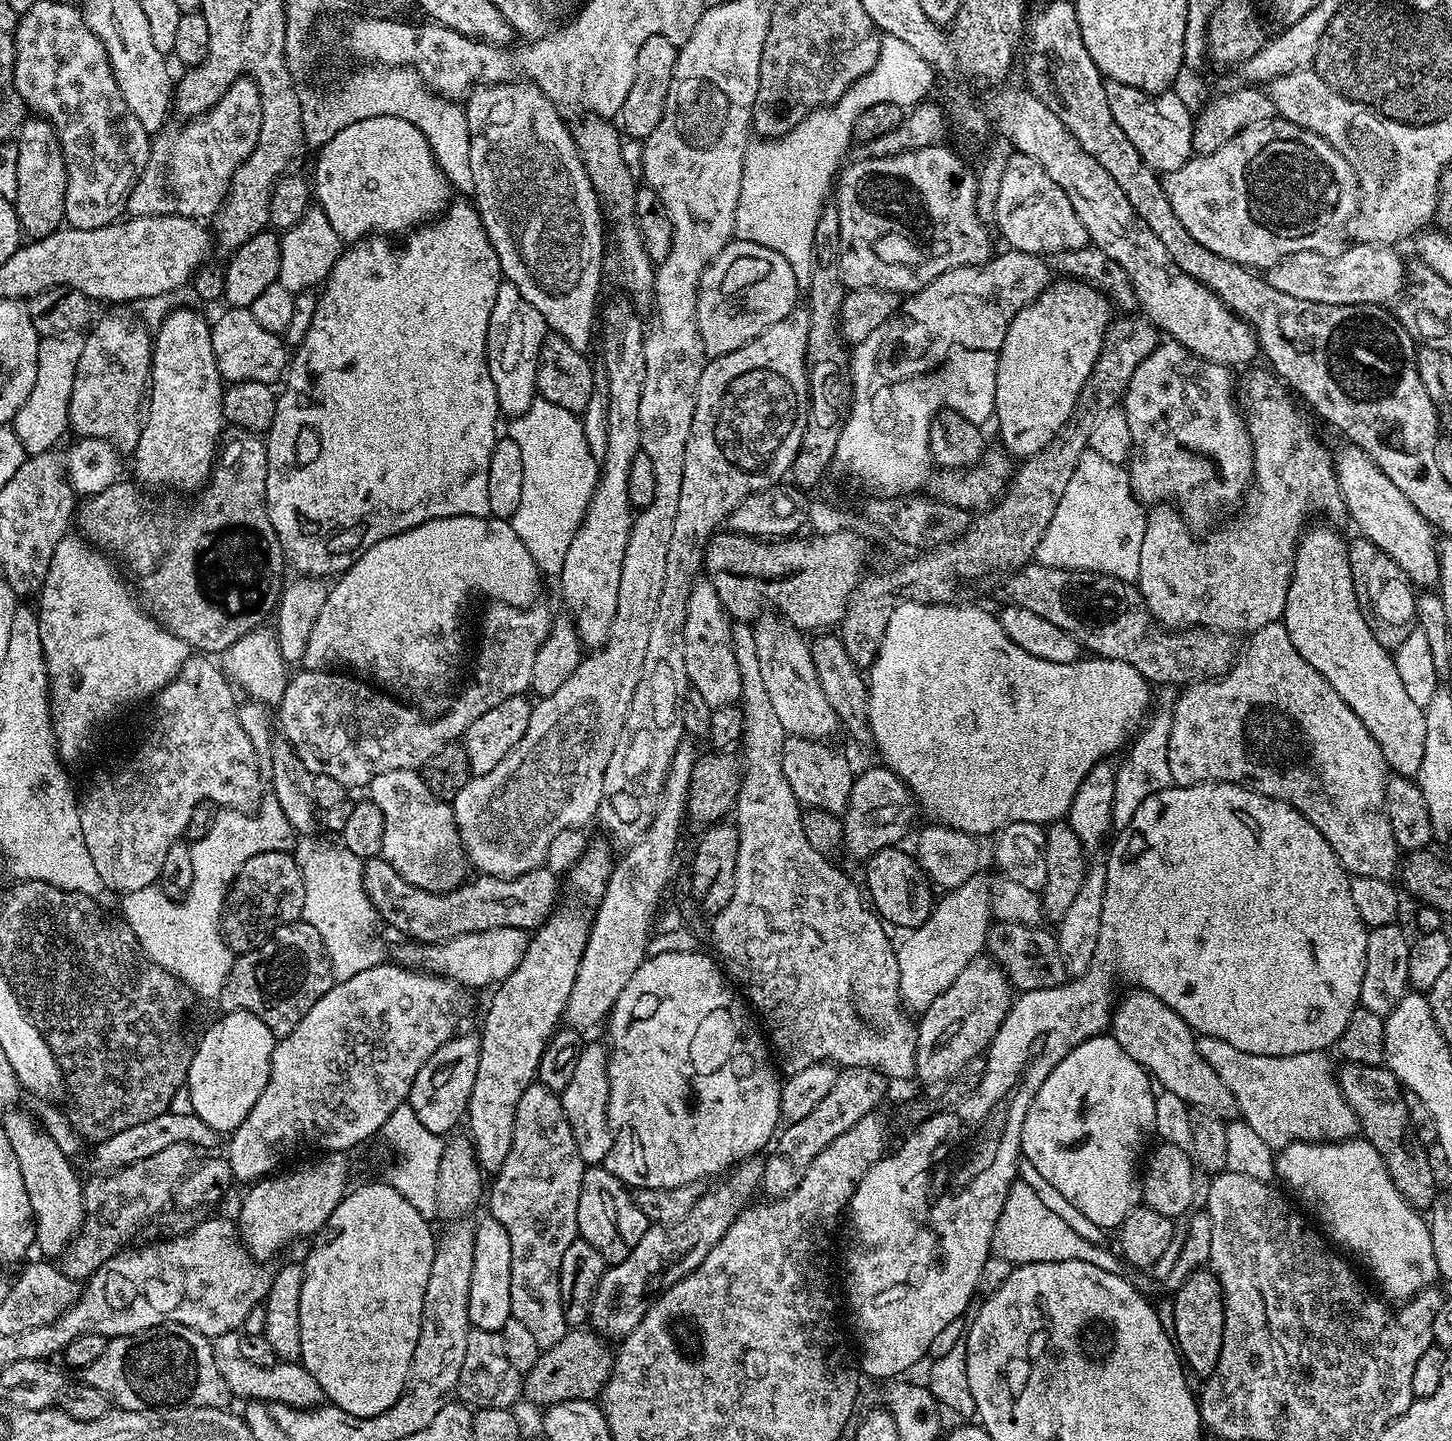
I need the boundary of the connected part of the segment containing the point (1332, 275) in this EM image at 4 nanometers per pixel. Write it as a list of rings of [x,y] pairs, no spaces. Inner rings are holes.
[[[1359,242],[1353,245],[1353,248],[1345,247],[1329,256],[1318,252],[1300,252],[1297,256],[1288,256],[1267,269],[1266,279],[1270,286],[1274,286],[1274,290],[1282,290],[1282,294],[1291,294],[1306,302],[1391,305],[1391,300],[1395,301],[1406,288],[1406,264],[1400,261],[1397,249]]]

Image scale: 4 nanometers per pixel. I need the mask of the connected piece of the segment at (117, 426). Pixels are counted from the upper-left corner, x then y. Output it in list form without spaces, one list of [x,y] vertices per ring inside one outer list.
[[[112,310],[97,319],[84,336],[82,354],[70,393],[68,423],[77,437],[134,442],[140,437],[142,409],[152,375],[153,333],[135,311]]]

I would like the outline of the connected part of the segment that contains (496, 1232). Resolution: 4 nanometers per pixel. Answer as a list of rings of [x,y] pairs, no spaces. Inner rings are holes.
[[[484,1214],[481,1220],[475,1221],[474,1234],[474,1266],[470,1270],[470,1294],[468,1295],[468,1322],[472,1328],[481,1328],[491,1332],[500,1332],[506,1322],[512,1319],[510,1306],[510,1270],[512,1269],[512,1255],[510,1254],[510,1234],[506,1234],[506,1226],[498,1222],[490,1214]]]

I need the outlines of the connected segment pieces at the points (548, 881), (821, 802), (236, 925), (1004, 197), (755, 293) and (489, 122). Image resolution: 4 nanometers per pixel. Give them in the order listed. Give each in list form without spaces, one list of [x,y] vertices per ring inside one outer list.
[[[383,858],[363,861],[363,866],[365,892],[379,919],[409,941],[422,944],[442,944],[458,935],[499,927],[535,930],[552,915],[562,892],[558,876],[545,866],[511,880],[480,874],[475,877],[477,880],[469,879],[451,892],[428,892],[425,888],[416,888]]]
[[[789,735],[784,746],[782,766],[786,782],[790,782],[790,790],[794,790],[801,805],[812,810],[840,814],[848,806],[854,771],[848,765],[847,758],[828,744],[831,743],[810,740],[807,736]]]
[[[291,851],[263,852],[254,854],[241,869],[238,870],[231,884],[227,886],[223,912],[220,914],[218,931],[225,944],[233,954],[252,952],[262,942],[272,937],[272,932],[287,924],[295,924],[303,914],[304,886],[303,878]]]
[[[1013,154],[1010,162],[1006,162],[1002,186],[998,189],[994,228],[995,224],[1009,249],[1035,256],[1047,257],[1054,251],[1074,251],[1089,243],[1086,226],[1082,226],[1078,214],[1074,214],[1070,198],[1066,198],[1062,186],[1042,170],[1033,156]]]
[[[733,239],[706,266],[700,278],[700,289],[696,291],[696,321],[705,353],[715,358],[738,350],[747,340],[752,340],[774,322],[786,318],[786,314],[797,307],[796,295],[798,289],[794,270],[790,270],[790,262],[786,262],[782,254],[754,242]]]
[[[531,82],[481,83],[468,93],[463,110],[470,134],[470,171],[474,174],[471,195],[498,254],[503,279],[518,286],[522,298],[542,314],[555,335],[570,342],[574,350],[587,353],[598,320],[596,299],[600,296],[600,271],[604,268],[606,220],[573,133],[570,128],[568,132],[557,105]]]

